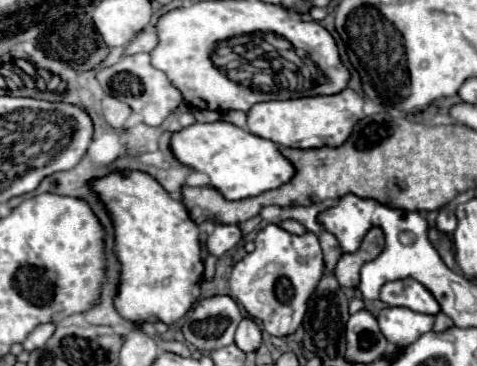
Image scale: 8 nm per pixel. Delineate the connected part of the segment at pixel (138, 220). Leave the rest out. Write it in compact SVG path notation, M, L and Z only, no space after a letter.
M130 172L128 176L120 174L108 174L106 178L100 178L92 184L92 188L100 194L100 198L106 202L106 208L112 214L114 220L114 238L116 238L116 256L120 260L120 286L118 294L114 298L116 310L122 318L142 326L146 322L164 322L174 324L178 322L196 302L200 296L200 282L204 276L204 262L200 252L200 240L198 240L198 224L190 218L186 206L174 198L148 174L144 172Z

